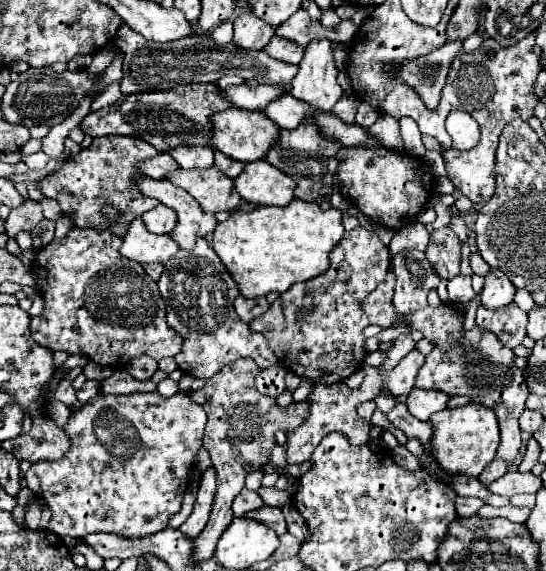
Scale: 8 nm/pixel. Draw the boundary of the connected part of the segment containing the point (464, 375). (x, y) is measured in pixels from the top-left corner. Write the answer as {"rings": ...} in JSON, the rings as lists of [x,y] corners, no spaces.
{"rings":[[[440,303],[438,307],[428,305],[418,313],[410,313],[406,321],[410,321],[412,329],[422,331],[422,335],[434,343],[434,349],[426,355],[422,371],[418,371],[414,385],[420,389],[436,389],[448,393],[450,397],[464,395],[472,401],[492,407],[498,415],[500,441],[502,441],[496,455],[506,459],[508,463],[514,461],[522,445],[518,417],[524,411],[526,397],[530,395],[530,391],[526,389],[524,369],[518,369],[514,365],[516,357],[514,351],[502,345],[498,337],[494,337],[494,333],[478,325],[470,331],[464,331],[464,311],[454,305],[446,303]]]}

